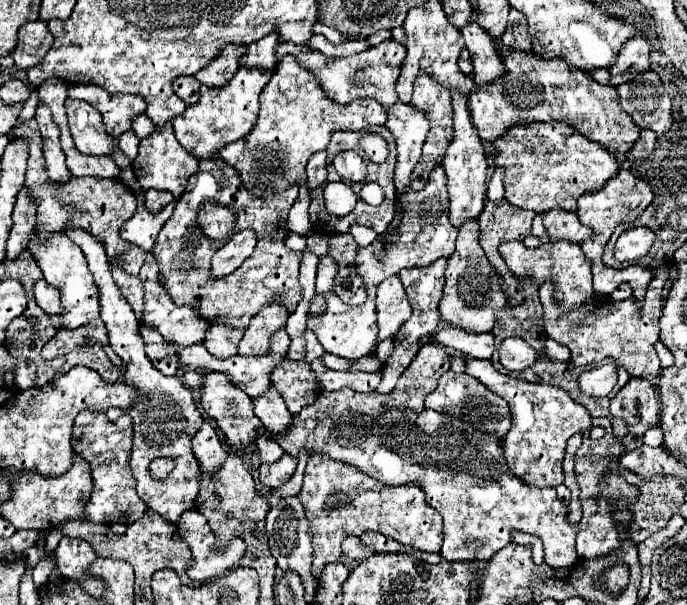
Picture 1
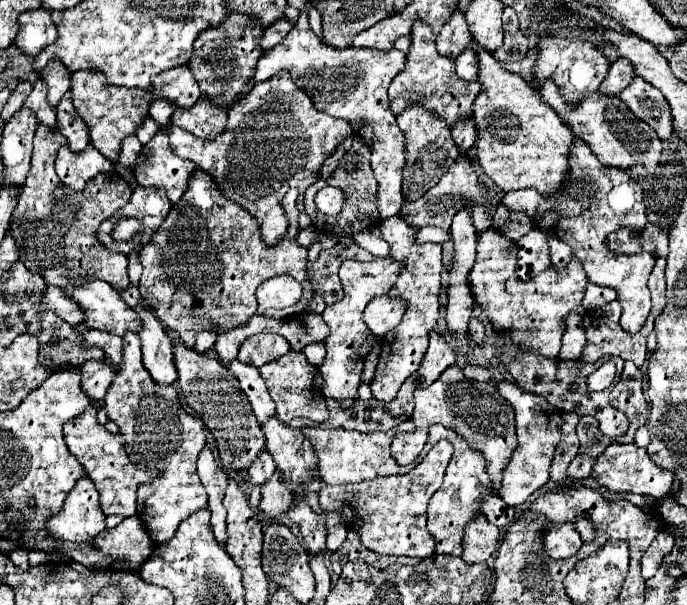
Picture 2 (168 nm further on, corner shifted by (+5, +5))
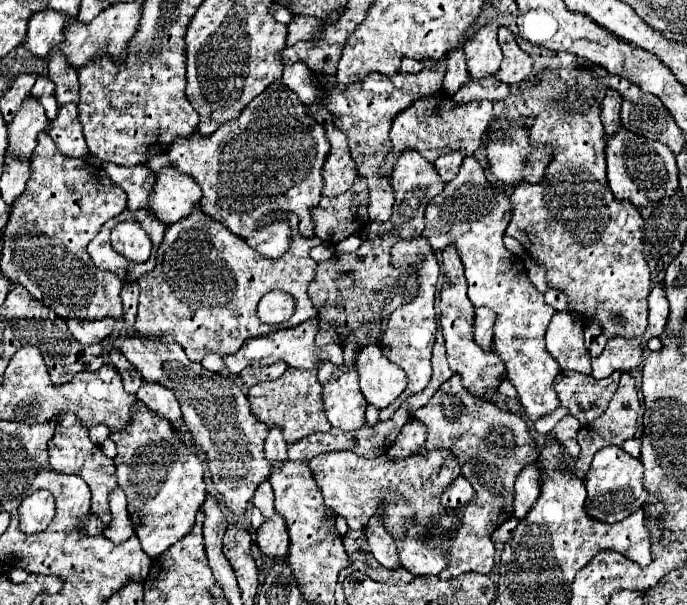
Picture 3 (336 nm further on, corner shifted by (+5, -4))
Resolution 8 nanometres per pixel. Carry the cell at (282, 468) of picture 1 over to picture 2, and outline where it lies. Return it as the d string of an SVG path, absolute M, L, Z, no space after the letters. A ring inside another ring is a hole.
M275 472L271 476L271 480L267 484L263 484L261 496L263 498L261 498L259 510L271 522L277 520L279 516L287 514L287 510L291 506L291 500L293 500L293 494L287 490L287 486L279 478L279 472Z

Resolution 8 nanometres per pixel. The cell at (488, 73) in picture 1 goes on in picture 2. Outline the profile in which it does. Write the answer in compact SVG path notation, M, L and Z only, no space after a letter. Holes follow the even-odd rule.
M475 46L475 50L477 50L477 54L479 54L479 84L481 84L483 88L481 88L481 94L477 96L475 106L473 106L473 120L475 120L475 126L477 126L477 134L479 134L479 138L477 138L477 160L479 160L481 168L483 168L483 172L485 172L503 192L511 192L511 190L519 190L519 188L535 188L539 194L553 194L555 190L559 190L559 186L563 184L563 178L567 178L567 172L569 172L569 158L567 158L569 154L567 154L567 152L569 152L569 148L571 148L571 140L573 140L571 134L573 134L573 132L561 122L561 118L557 116L557 112L555 112L551 106L547 106L547 104L541 102L539 92L533 90L521 76L505 70L505 66L503 66L501 62L495 62L495 58L493 58L489 52L481 50L479 46Z

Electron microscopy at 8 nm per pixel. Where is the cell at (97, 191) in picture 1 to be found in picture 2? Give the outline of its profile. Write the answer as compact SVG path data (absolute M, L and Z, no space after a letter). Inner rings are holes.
M39 124L33 142L31 170L21 186L21 196L15 206L15 212L9 222L9 232L15 238L19 260L27 266L27 270L41 274L43 280L51 286L79 286L89 280L109 282L117 292L129 286L127 278L127 256L119 252L109 252L101 244L97 244L95 230L105 218L117 208L123 208L131 198L131 186L115 172L97 174L91 182L87 182L83 192L75 192L69 186L59 182L55 174L55 158L61 146L67 140L59 132L47 130L47 126Z

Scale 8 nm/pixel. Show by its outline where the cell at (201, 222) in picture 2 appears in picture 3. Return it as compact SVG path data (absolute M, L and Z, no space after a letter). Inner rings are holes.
M195 207L191 215L169 225L157 251L155 269L139 279L141 297L135 331L145 337L159 337L161 341L177 341L191 361L201 361L207 351L219 355L235 353L249 337L295 327L297 323L317 317L317 307L307 295L307 285L317 267L309 257L309 249L319 245L321 239L305 239L299 233L299 219L295 213L289 213L289 223L293 243L281 259L257 255L257 251L233 235L223 223L203 213L201 207ZM271 289L283 289L297 301L297 315L279 327L261 323L255 317L259 299Z

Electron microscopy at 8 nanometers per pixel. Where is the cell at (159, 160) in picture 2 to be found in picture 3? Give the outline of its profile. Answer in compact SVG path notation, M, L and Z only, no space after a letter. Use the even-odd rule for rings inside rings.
M173 165L161 167L155 173L155 185L149 195L149 207L157 219L165 225L187 217L195 205L199 205L201 187L193 177L177 171Z

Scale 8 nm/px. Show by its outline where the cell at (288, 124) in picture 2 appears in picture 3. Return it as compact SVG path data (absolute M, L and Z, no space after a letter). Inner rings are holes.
M271 83L267 91L257 95L239 117L231 119L223 127L219 127L213 135L201 135L193 133L189 137L177 137L169 145L169 161L175 165L181 173L191 175L199 187L203 189L201 209L211 215L213 219L221 221L225 227L229 227L235 235L243 237L255 251L259 251L267 259L279 259L291 245L291 227L287 223L287 217L277 217L275 221L261 225L261 221L273 213L289 213L295 211L301 221L301 235L313 237L313 221L309 215L311 207L317 207L321 201L323 191L323 163L329 155L329 141L325 135L325 127L317 121L313 121L311 115L307 115L305 105L299 103L299 97L281 83Z

